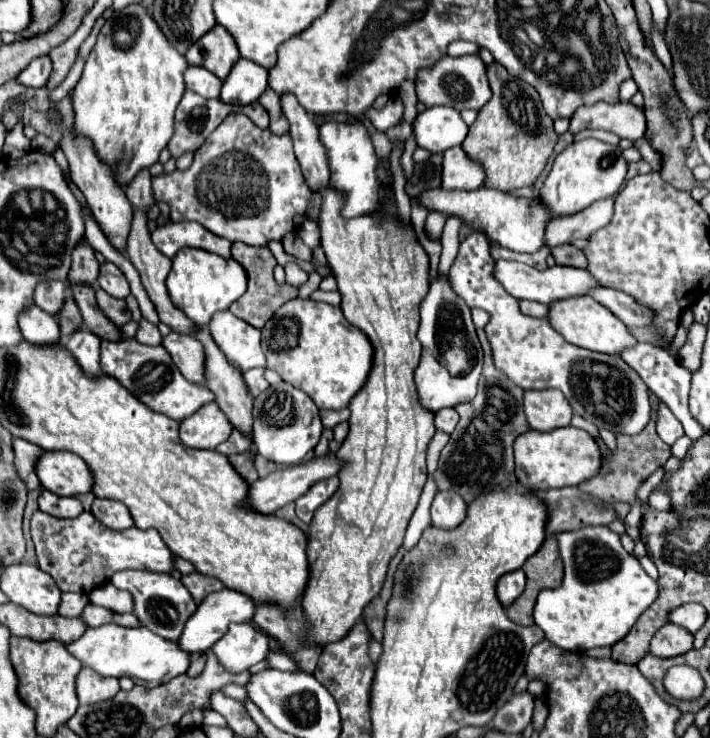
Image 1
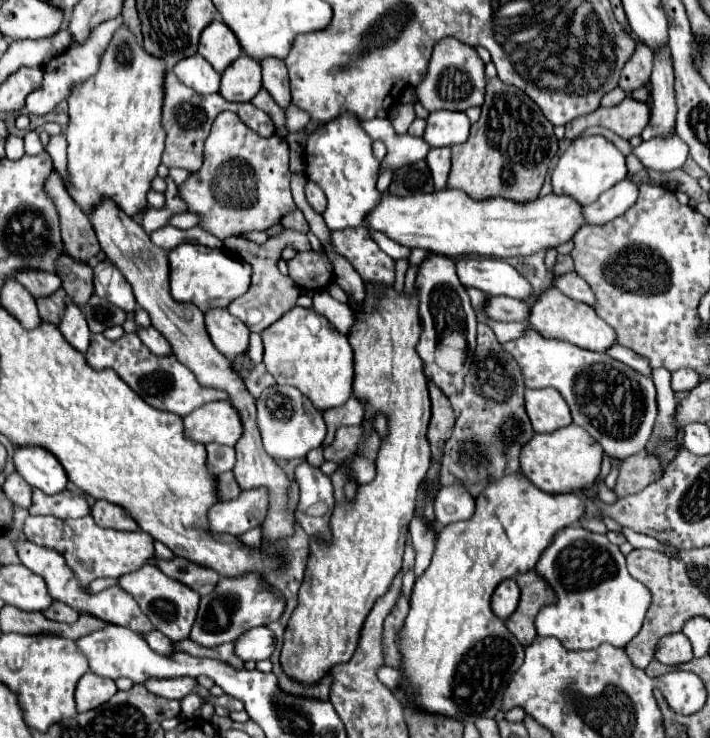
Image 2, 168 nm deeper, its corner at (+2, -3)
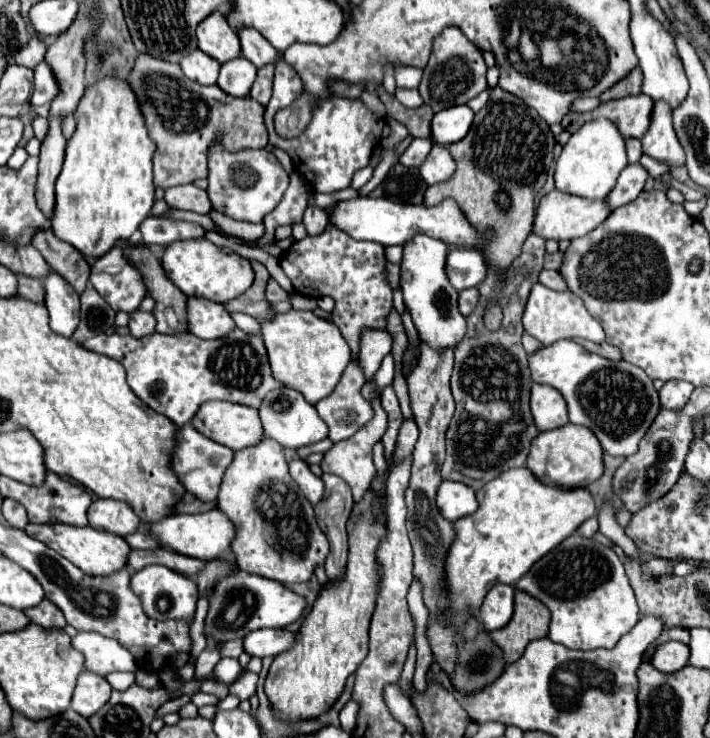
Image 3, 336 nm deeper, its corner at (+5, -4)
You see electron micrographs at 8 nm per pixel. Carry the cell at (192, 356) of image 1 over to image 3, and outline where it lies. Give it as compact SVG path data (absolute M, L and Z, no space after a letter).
M136 310L136 312L130 314L130 324L128 324L128 328L130 328L130 334L132 334L134 338L142 340L142 338L146 338L146 336L150 336L150 334L156 332L156 318L154 318L150 312L140 312L140 310Z

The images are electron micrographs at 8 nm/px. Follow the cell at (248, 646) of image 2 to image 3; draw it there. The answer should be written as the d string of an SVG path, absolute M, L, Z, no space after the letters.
M254 630L244 638L244 652L256 658L278 656L288 650L294 634L288 630Z

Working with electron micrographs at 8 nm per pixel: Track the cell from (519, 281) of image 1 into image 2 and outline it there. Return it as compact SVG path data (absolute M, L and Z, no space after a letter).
M463 257L457 263L457 275L463 287L479 289L487 295L507 295L521 301L531 299L531 285L503 259Z

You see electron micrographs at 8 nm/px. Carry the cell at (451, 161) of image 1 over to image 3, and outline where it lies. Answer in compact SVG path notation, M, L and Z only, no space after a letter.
M434 144L428 158L420 166L420 176L424 178L426 184L438 184L450 178L452 174L454 174L454 160L450 152L444 146Z

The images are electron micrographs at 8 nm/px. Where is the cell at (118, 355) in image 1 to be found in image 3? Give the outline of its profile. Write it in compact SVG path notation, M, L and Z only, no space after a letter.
M238 328L226 340L200 340L188 332L172 336L156 332L142 340L136 340L130 334L98 334L82 342L82 346L96 354L118 360L126 368L126 380L134 394L146 406L168 416L180 428L188 424L200 404L208 400L228 400L258 408L264 394L280 388L280 384L272 378L262 338L242 334Z

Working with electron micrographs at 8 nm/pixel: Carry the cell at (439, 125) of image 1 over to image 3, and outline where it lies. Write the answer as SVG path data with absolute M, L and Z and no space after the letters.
M454 106L450 110L442 110L432 118L432 140L436 144L448 146L460 142L472 124L474 112L468 106Z

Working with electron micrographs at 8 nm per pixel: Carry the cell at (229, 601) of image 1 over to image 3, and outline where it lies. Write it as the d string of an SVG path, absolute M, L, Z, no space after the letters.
M236 572L230 578L220 580L210 598L208 598L208 614L204 620L204 636L214 638L216 642L244 638L252 630L258 628L284 628L296 622L302 616L306 602L298 594L290 592L276 580L262 578L250 572Z

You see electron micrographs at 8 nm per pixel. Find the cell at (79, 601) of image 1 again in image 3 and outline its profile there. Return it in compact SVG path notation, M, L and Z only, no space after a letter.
M42 600L38 606L28 608L24 612L34 624L40 624L42 628L64 628L66 626L64 614L50 600Z

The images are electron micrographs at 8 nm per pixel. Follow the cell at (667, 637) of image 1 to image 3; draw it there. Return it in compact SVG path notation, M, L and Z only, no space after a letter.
M664 642L656 648L654 656L650 658L650 664L654 668L658 668L660 672L676 672L680 668L684 668L688 664L688 656L690 656L690 648L684 642Z

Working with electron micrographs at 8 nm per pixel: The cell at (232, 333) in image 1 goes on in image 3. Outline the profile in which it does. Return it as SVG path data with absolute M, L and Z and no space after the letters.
M188 298L190 310L188 310L188 330L190 334L202 338L202 340L216 340L228 336L236 324L232 316L224 310L222 304L214 304L206 298Z

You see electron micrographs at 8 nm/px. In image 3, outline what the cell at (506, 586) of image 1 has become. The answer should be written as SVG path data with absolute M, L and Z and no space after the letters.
M496 584L484 598L480 608L480 620L488 632L494 632L508 624L514 610L514 586Z

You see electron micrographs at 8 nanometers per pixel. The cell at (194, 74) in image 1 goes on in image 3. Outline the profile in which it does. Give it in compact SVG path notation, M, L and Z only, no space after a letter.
M194 50L194 54L188 54L186 58L182 58L180 68L184 72L184 76L192 82L198 82L202 86L212 86L218 80L218 70L220 64L214 62L210 56L206 56L200 50Z

